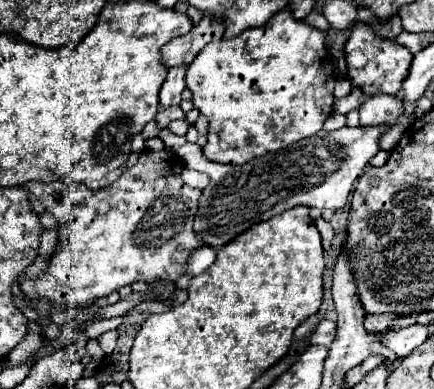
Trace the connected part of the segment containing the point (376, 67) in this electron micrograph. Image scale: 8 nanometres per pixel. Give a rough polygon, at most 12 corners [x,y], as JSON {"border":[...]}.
{"border":[[363,22],[345,44],[349,80],[397,94],[413,54]]}

